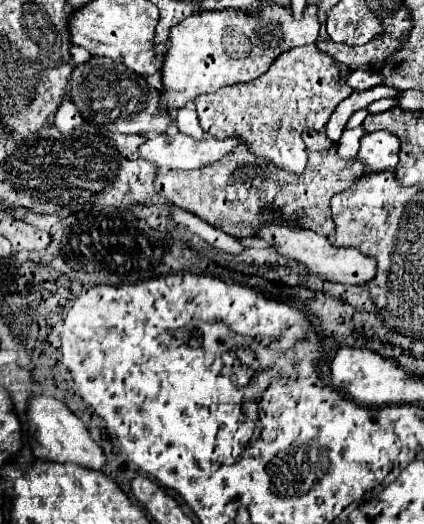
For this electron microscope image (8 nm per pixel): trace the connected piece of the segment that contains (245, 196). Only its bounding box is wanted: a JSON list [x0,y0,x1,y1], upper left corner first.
[153,130,365,238]

